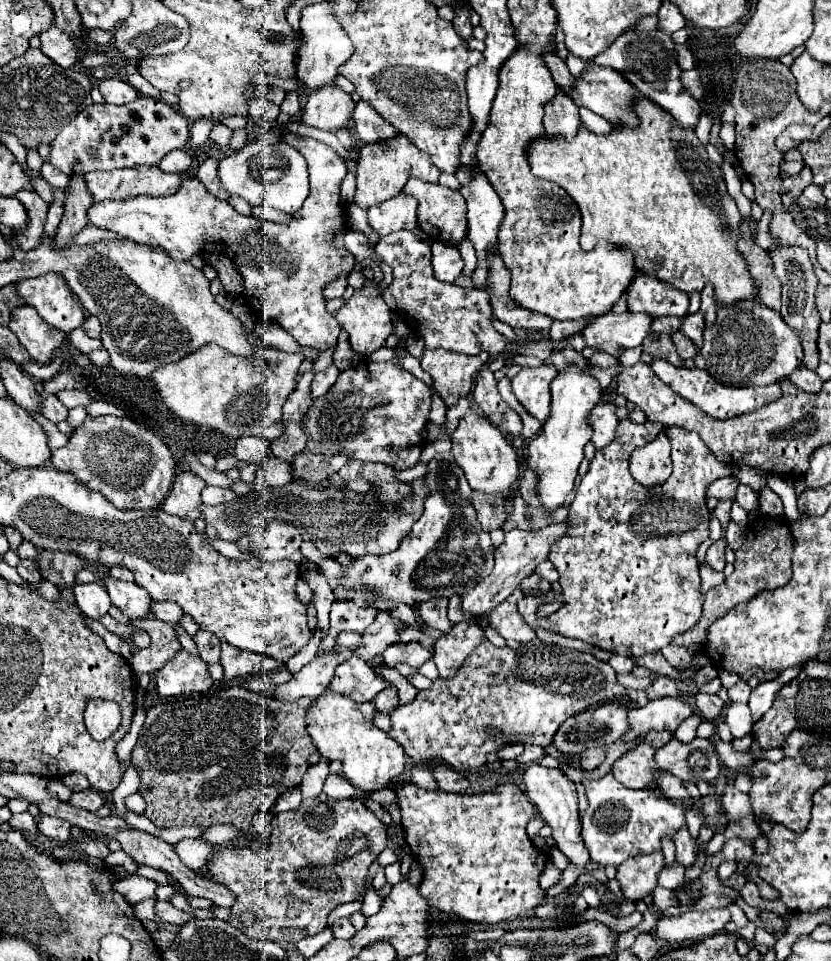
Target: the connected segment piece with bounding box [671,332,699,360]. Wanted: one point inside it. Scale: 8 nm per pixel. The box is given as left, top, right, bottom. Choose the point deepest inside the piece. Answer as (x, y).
(686, 348)

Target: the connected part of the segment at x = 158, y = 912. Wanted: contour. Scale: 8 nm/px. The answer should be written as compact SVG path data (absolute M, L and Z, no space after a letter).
M161 900L155 904L155 916L157 916L159 920L163 920L163 922L171 922L171 924L185 924L185 922L193 920L191 914L181 912L181 910L173 908L169 902L161 902Z

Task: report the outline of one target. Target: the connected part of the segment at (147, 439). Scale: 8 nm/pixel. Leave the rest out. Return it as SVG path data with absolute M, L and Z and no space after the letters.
M115 416L85 418L69 442L51 454L51 464L75 474L87 488L101 492L123 510L159 508L175 478L175 462L163 440L131 418Z

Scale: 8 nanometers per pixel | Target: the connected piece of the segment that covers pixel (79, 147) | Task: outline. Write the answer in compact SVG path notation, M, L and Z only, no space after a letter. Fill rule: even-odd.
M139 96L137 100L115 106L115 104L91 104L79 116L69 122L49 144L49 158L45 162L53 164L67 176L85 174L91 170L115 170L133 166L153 166L161 158L177 148L183 148L189 140L191 122L175 108L159 98Z

